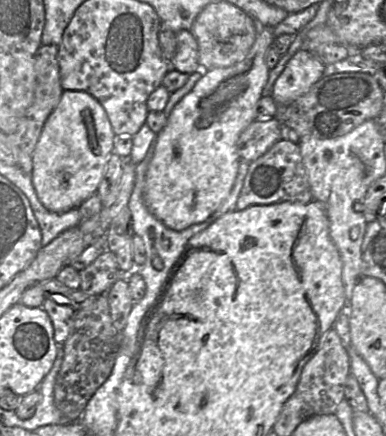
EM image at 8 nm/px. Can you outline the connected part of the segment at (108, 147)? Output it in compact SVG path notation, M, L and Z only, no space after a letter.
M63 90L58 104L44 124L33 153L32 182L43 206L51 212L64 213L79 207L97 193L108 158L114 152L115 137L106 111L92 95L80 90Z

